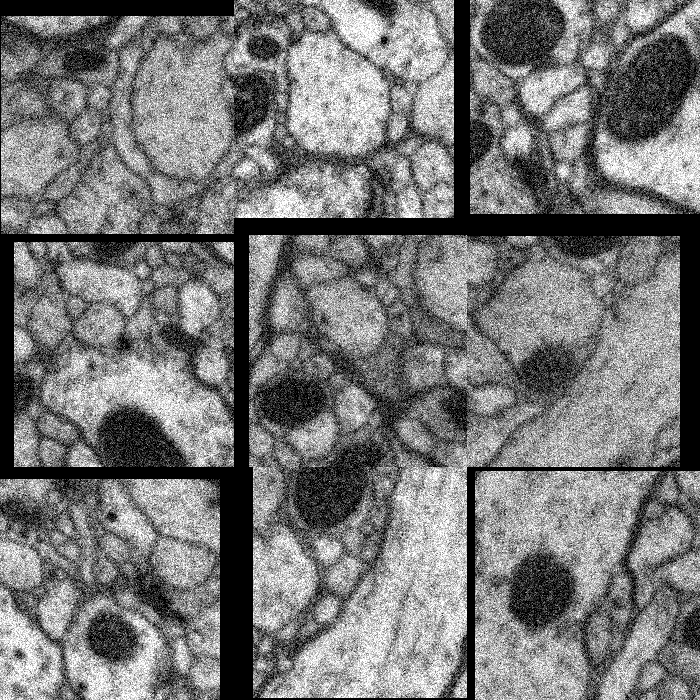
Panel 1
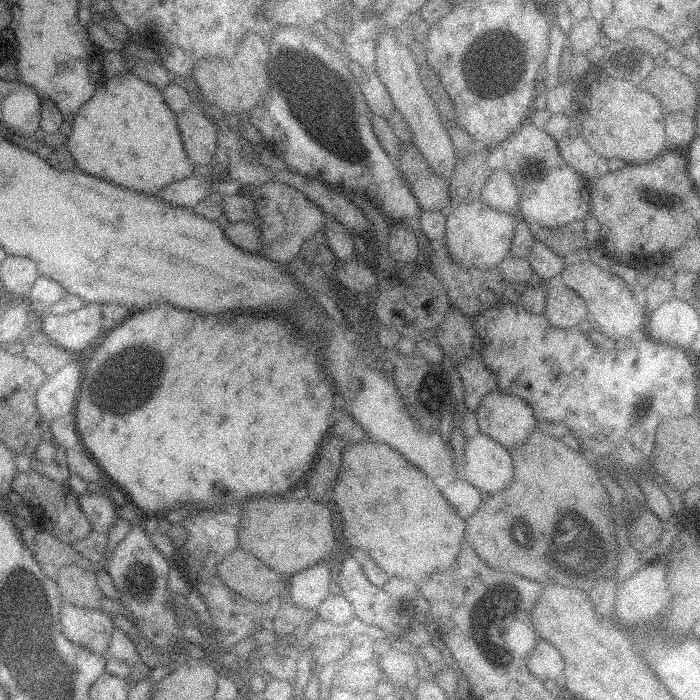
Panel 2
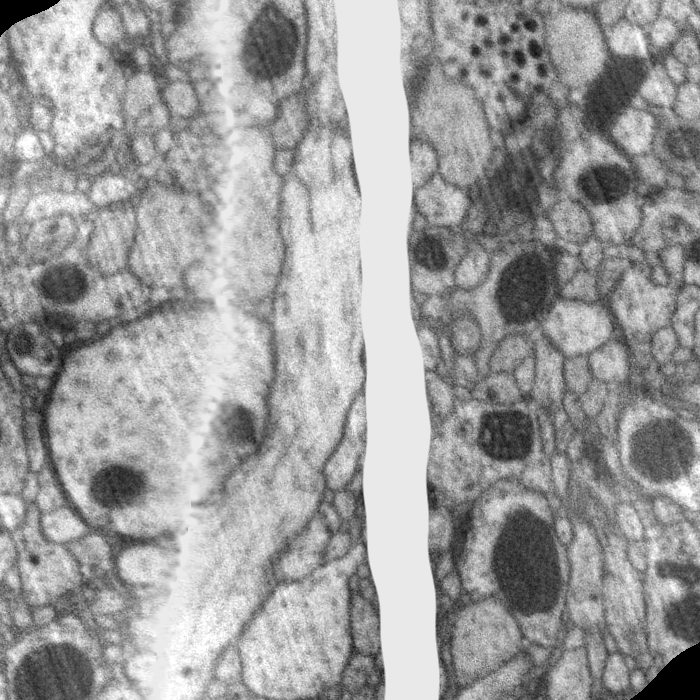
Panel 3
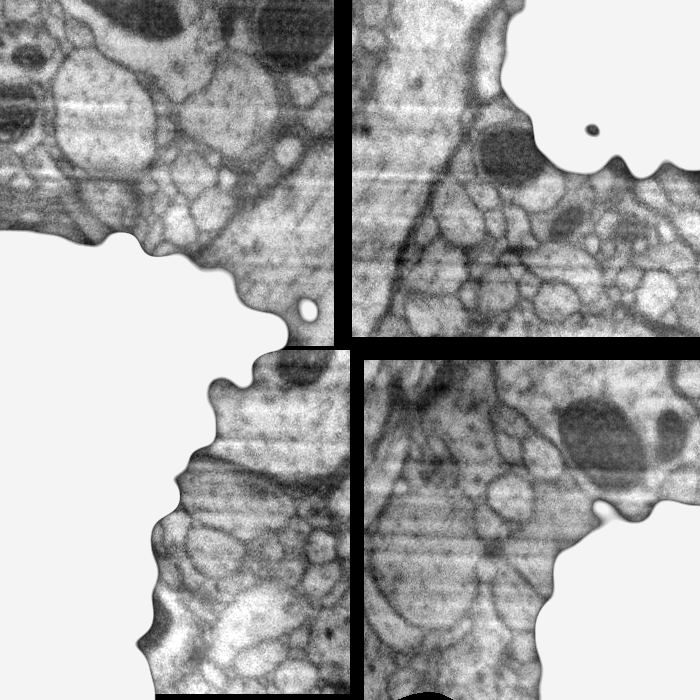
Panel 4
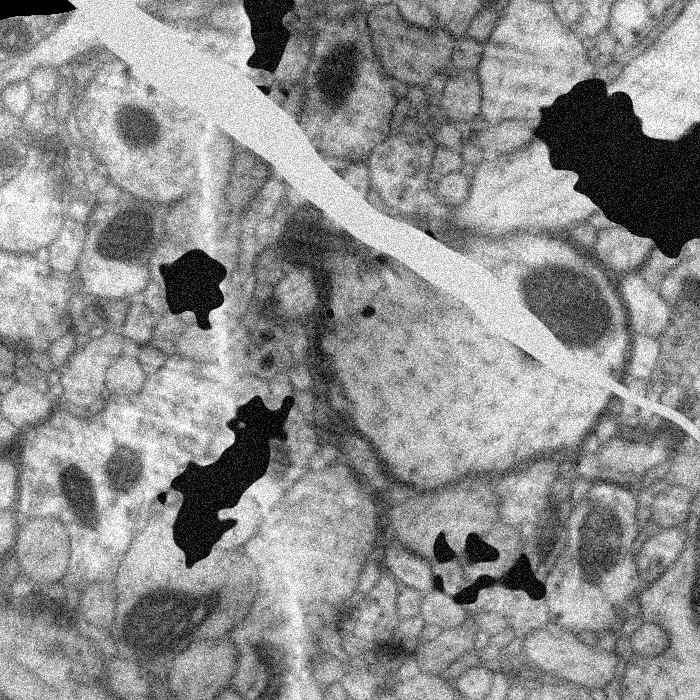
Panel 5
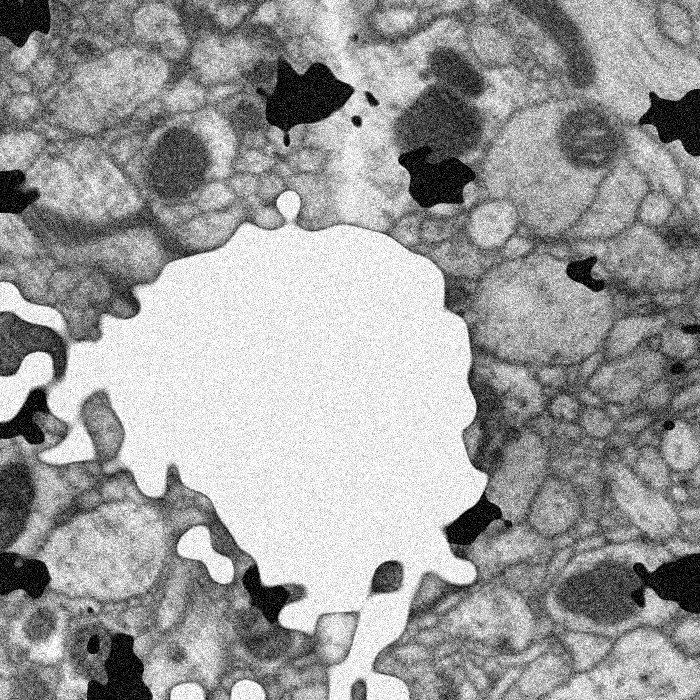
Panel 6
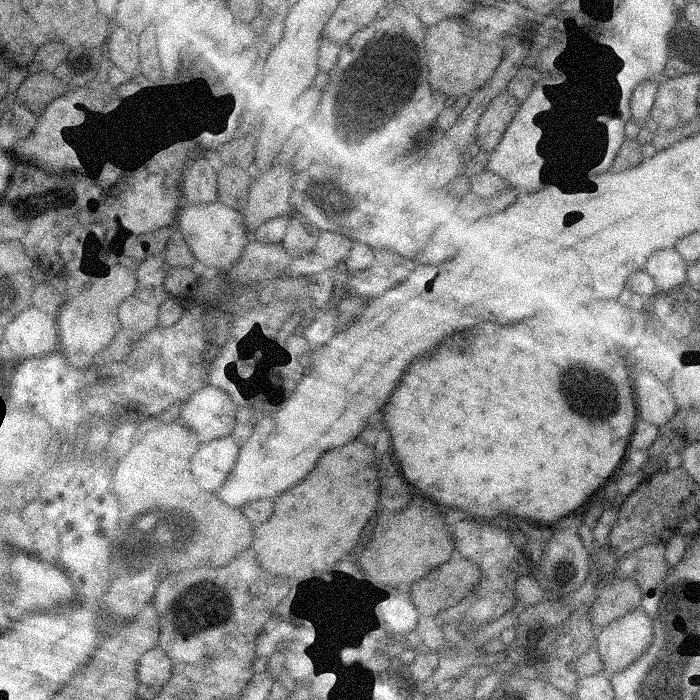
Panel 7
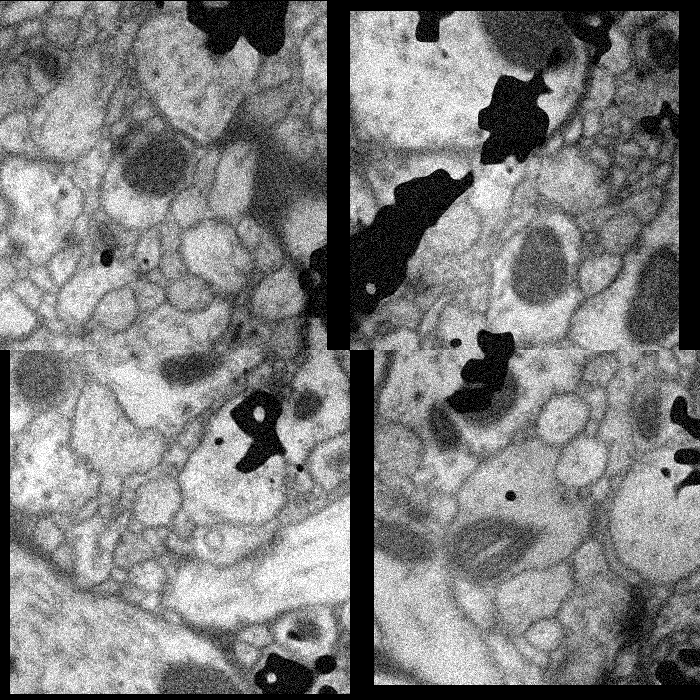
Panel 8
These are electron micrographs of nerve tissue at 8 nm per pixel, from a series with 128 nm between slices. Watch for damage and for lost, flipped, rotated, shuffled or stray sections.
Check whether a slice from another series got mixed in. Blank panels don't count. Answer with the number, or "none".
none

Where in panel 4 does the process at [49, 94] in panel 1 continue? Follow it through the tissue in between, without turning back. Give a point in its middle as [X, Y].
[319, 546]

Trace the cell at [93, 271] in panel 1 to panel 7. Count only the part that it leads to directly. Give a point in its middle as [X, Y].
[89, 323]

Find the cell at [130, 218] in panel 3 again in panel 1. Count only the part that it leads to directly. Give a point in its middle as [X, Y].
[180, 565]

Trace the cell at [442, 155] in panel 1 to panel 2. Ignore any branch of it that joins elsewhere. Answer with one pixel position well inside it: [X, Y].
[198, 134]

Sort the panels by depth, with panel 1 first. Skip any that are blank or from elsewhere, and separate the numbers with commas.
1, 4, 6, 8, 5, 2, 7, 3

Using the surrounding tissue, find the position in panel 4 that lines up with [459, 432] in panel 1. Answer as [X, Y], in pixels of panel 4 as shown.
[678, 185]

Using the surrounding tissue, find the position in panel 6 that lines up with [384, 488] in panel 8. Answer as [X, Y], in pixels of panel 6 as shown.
[526, 31]

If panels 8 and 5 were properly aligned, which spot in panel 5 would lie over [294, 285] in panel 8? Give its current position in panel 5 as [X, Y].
[293, 298]

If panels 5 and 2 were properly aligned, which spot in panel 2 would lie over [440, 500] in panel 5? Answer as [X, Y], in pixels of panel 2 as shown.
[274, 506]

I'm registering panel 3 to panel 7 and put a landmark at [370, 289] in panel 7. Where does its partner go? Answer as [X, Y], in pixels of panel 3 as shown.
[359, 401]

